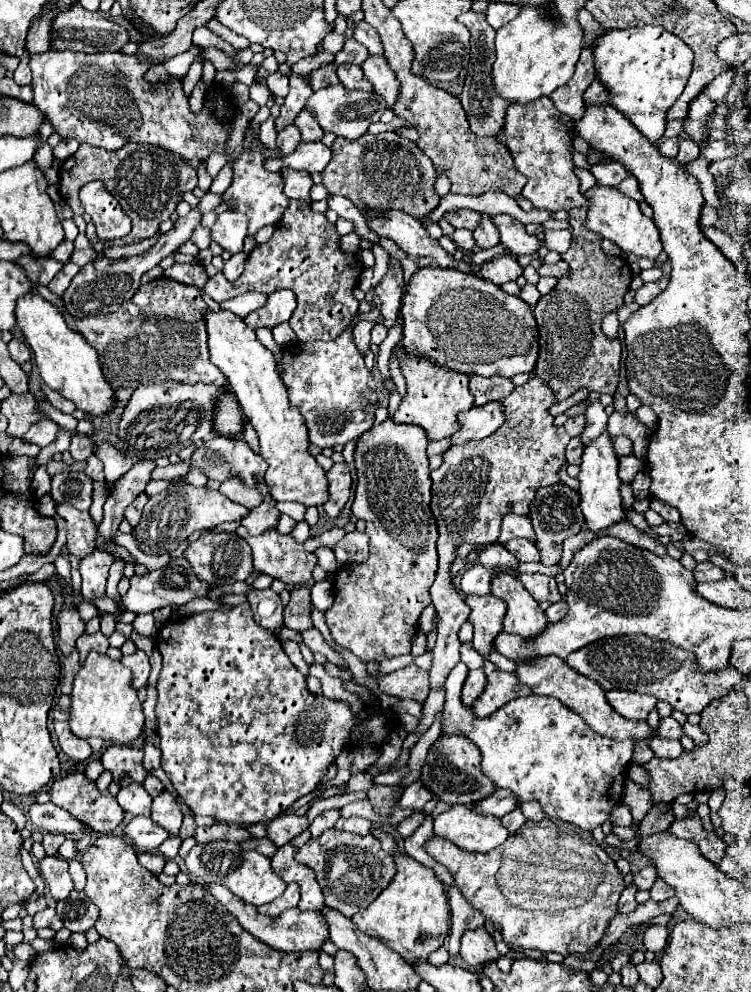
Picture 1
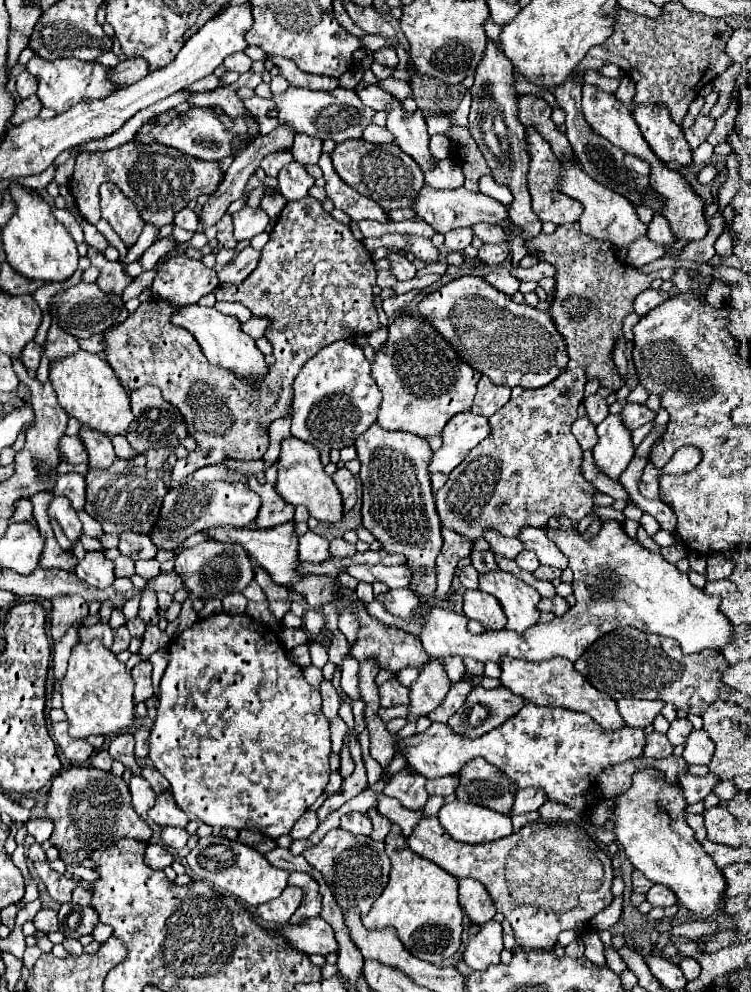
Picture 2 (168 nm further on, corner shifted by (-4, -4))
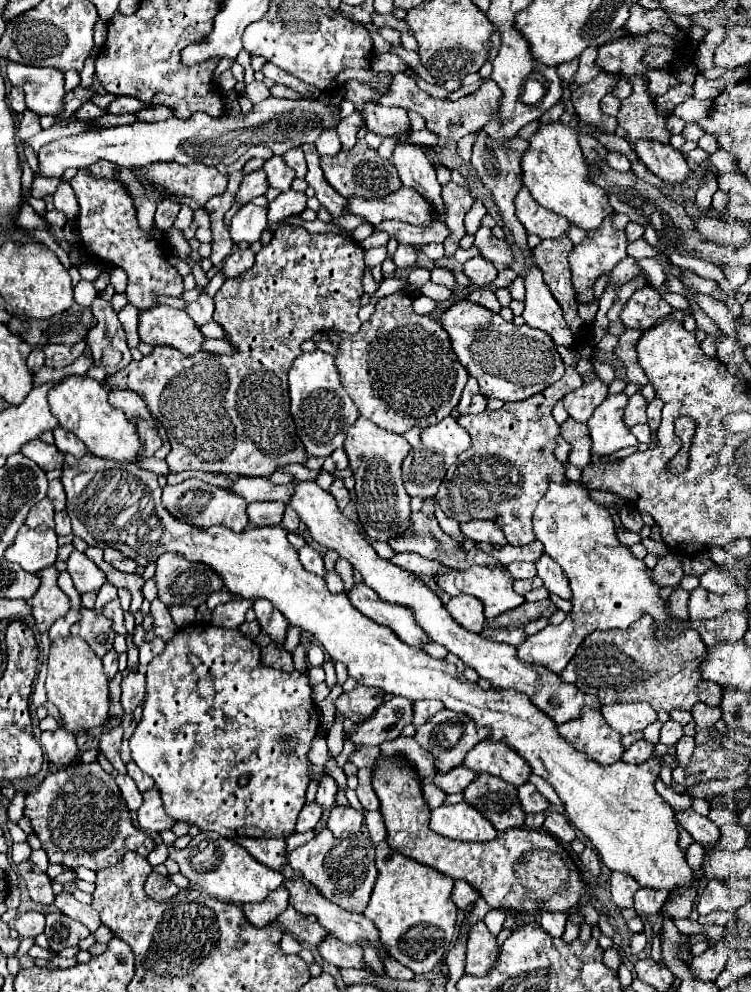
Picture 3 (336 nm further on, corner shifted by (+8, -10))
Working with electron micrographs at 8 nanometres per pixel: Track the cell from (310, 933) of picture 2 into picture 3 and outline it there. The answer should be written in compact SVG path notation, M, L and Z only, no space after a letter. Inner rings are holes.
M327 936L321 946L317 946L319 956L337 968L365 968L363 950L359 946L347 946L333 936Z

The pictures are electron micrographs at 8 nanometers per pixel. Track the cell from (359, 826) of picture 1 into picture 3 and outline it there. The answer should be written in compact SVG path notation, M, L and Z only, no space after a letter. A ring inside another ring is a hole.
M335 806L329 814L329 820L327 820L327 828L337 834L337 838L343 834L343 832L359 832L363 824L363 816L353 810L353 808L341 808L341 806Z

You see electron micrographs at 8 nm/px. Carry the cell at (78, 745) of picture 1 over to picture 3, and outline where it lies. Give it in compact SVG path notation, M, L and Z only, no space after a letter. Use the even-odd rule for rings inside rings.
M63 728L55 730L55 732L43 732L39 738L47 758L53 764L59 766L67 766L75 760L77 756L77 744L75 744L75 736Z

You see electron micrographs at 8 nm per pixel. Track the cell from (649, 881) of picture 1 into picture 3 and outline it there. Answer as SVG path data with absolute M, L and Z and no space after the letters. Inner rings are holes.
M613 872L613 876L611 876L611 896L613 896L613 902L619 908L631 908L633 906L633 896L635 896L637 888L639 888L639 884L631 876Z

